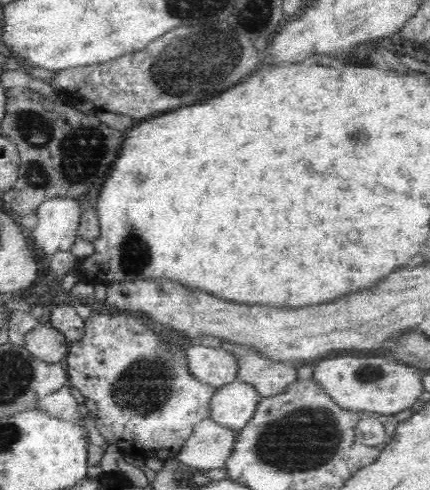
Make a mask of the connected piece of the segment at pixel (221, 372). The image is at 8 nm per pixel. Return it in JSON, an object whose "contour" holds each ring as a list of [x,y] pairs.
{"contour":[[[195,343],[186,351],[191,371],[199,380],[222,387],[239,378],[241,361],[229,349],[223,348],[221,345],[215,348],[215,346]]]}

